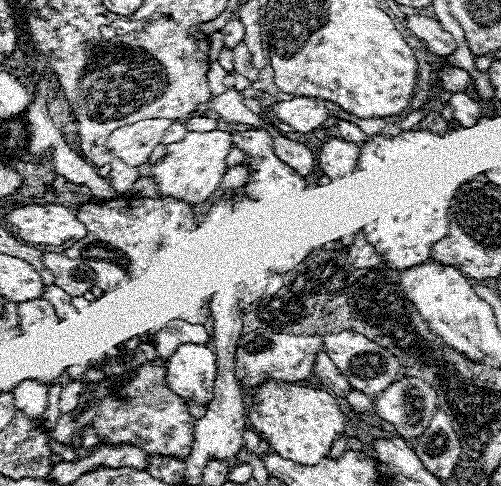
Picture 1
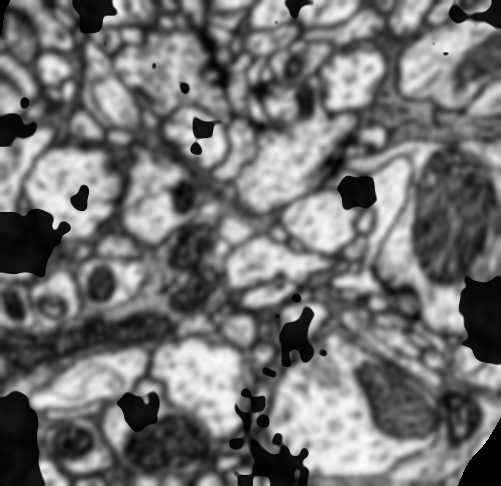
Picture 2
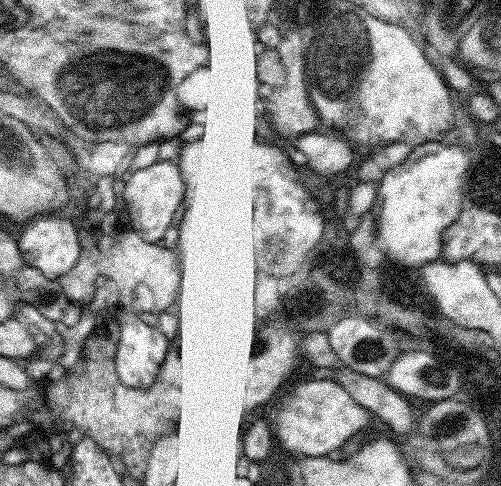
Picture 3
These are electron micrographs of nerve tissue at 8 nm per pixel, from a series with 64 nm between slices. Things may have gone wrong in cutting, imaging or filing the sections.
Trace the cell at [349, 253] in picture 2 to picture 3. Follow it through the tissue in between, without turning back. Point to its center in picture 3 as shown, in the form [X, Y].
[167, 149]

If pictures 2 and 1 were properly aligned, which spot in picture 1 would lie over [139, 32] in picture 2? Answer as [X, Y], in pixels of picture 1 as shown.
[127, 459]

